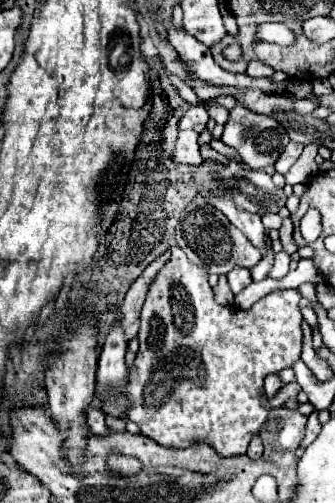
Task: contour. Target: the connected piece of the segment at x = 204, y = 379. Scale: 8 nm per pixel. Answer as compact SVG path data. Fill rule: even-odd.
M169 246L169 254L171 258L163 264L163 268L157 272L153 284L149 284L147 290L147 298L141 310L141 326L139 326L139 352L135 358L135 366L133 370L129 370L129 396L131 396L131 410L129 410L129 420L133 420L139 428L141 434L153 438L157 444L163 444L167 448L187 448L195 442L207 442L211 444L221 456L235 456L235 454L245 454L249 440L253 434L259 434L261 424L267 418L267 408L261 406L259 402L259 392L263 390L263 378L267 374L279 372L281 368L289 368L293 364L293 360L301 358L301 310L299 310L299 292L297 290L277 290L271 292L269 296L261 298L259 302L255 302L249 310L241 310L235 306L219 306L213 298L213 290L207 282L207 272L203 268L197 268L197 264L189 262L189 258L185 256L185 252L179 246Z

